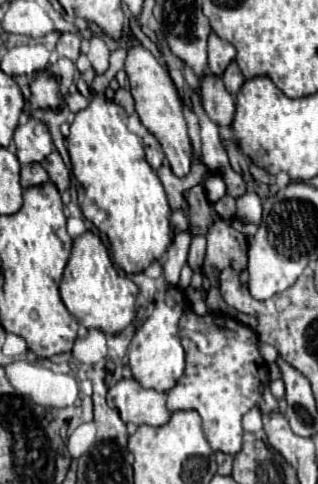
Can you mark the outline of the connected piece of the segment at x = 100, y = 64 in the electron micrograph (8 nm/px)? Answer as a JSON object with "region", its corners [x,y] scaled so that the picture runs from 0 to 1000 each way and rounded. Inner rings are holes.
{"region":[[[289,76],[289,81],[283,81],[277,122],[283,122],[283,130],[289,130],[289,138],[296,138],[296,147],[302,147],[308,155],[340,143],[340,114],[346,114],[346,105],[340,105],[333,89],[327,89],[314,76]]]}

